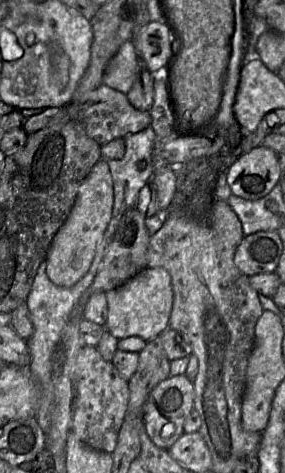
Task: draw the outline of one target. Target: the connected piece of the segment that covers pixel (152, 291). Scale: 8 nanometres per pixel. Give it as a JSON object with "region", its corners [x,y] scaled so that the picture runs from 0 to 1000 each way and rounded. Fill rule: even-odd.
{"region":[[[509,567],[368,622],[379,651],[368,696],[411,719],[484,710],[523,723],[593,693],[611,624],[600,584],[575,567]]]}

